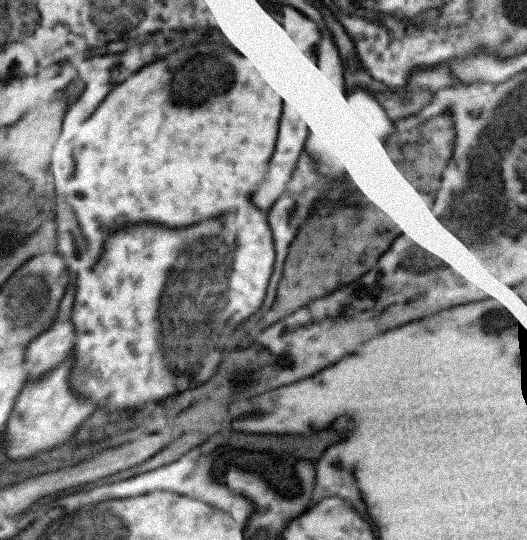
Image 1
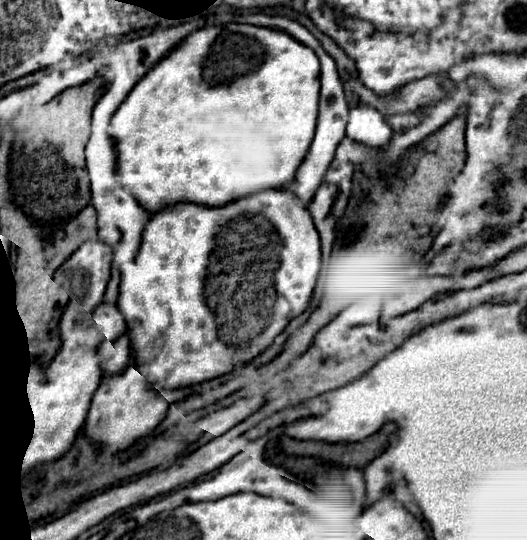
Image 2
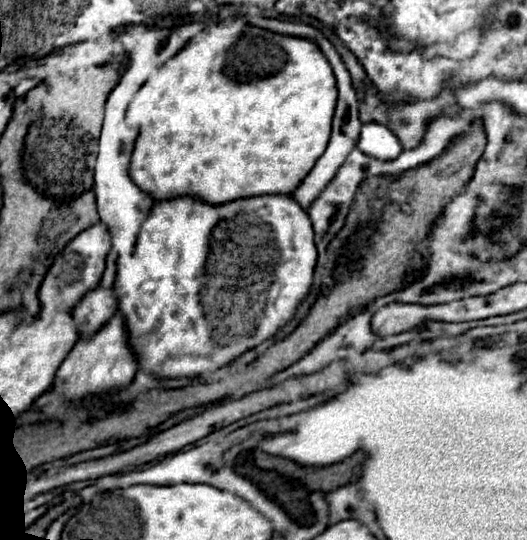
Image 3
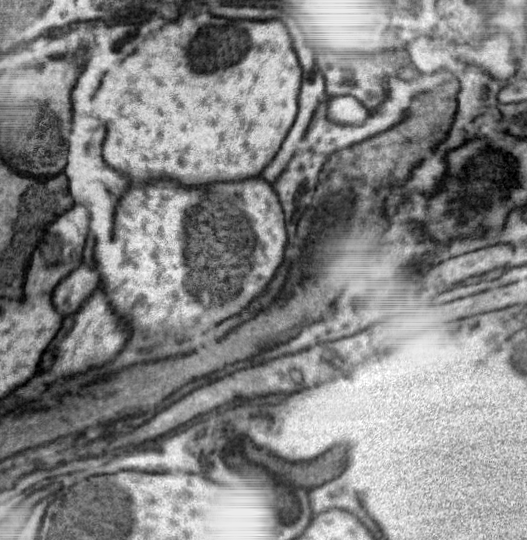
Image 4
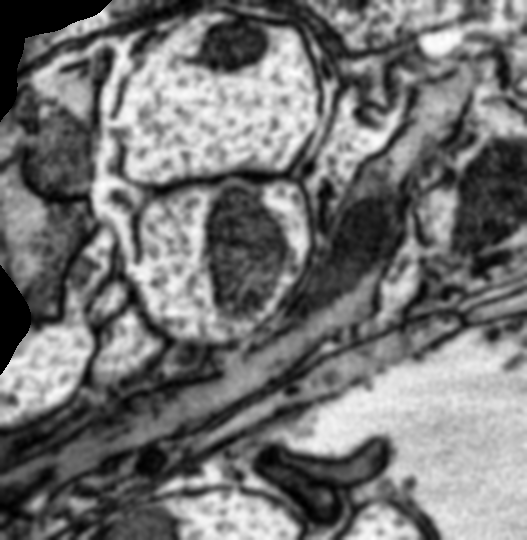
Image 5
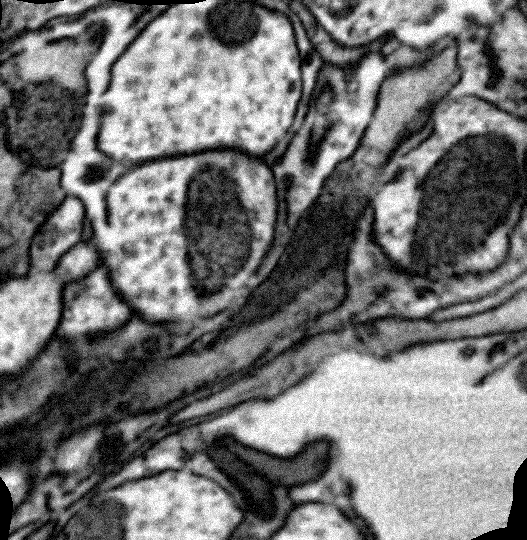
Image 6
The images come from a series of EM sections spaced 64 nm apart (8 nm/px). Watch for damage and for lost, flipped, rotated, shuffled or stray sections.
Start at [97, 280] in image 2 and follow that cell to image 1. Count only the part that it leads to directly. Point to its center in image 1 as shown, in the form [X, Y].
[29, 302]

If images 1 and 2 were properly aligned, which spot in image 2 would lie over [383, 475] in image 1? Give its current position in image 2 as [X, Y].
[435, 476]

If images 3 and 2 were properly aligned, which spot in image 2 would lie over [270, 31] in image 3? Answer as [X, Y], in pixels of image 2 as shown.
[246, 22]

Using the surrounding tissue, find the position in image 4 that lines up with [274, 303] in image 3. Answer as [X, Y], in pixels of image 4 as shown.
[255, 283]

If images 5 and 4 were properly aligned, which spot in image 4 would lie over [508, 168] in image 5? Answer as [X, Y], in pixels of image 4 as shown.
[494, 164]

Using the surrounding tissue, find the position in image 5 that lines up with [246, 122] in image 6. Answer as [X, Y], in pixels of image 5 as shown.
[262, 135]

